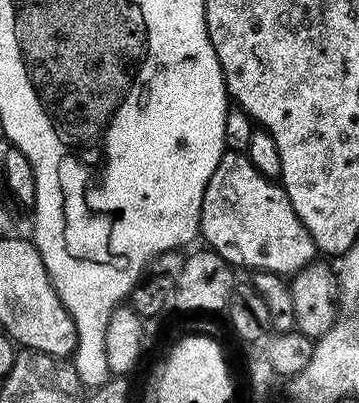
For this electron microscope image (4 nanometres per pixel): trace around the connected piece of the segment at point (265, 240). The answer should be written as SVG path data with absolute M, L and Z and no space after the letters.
M233 149L226 150L222 155L215 173L211 173L211 181L207 181L207 189L203 193L201 202L200 238L206 239L208 246L217 252L217 255L227 260L229 265L253 267L254 272L273 271L282 277L292 276L306 268L318 258L319 252L311 233L299 221L295 209L291 209L285 197L285 188L278 185L266 175L260 175L255 165L249 160L248 154L241 155Z

